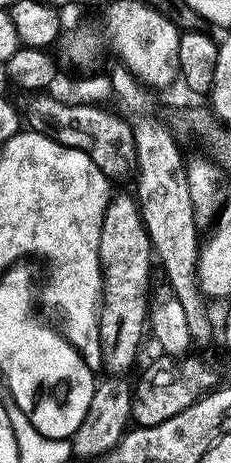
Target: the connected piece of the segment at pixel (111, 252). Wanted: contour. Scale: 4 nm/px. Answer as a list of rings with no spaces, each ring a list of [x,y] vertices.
[[[115,195],[108,204],[98,255],[102,265],[102,300],[98,308],[102,370],[110,376],[126,376],[138,358],[142,333],[145,335],[148,330],[146,293],[150,290],[150,258],[152,262],[149,232],[131,195]]]

